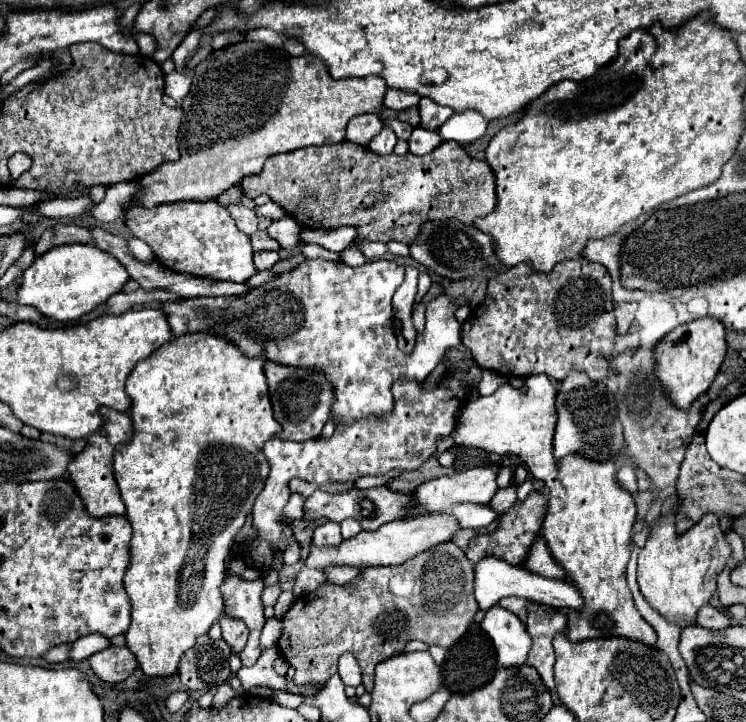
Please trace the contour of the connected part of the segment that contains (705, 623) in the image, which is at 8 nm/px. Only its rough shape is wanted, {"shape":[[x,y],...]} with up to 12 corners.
{"shape":[[708,604],[696,624],[708,630],[730,626],[726,612]]}

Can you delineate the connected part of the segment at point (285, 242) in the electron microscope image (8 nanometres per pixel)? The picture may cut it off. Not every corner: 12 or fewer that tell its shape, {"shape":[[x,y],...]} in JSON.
{"shape":[[284,216],[266,228],[284,250],[300,244],[300,224]]}

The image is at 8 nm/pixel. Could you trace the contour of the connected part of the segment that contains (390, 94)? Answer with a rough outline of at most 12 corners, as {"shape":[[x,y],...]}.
{"shape":[[390,88],[384,106],[400,112],[416,106],[418,94]]}

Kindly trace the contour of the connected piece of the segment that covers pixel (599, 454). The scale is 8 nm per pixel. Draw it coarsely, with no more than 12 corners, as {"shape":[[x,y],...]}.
{"shape":[[570,370],[556,394],[554,458],[632,466],[614,394]]}

